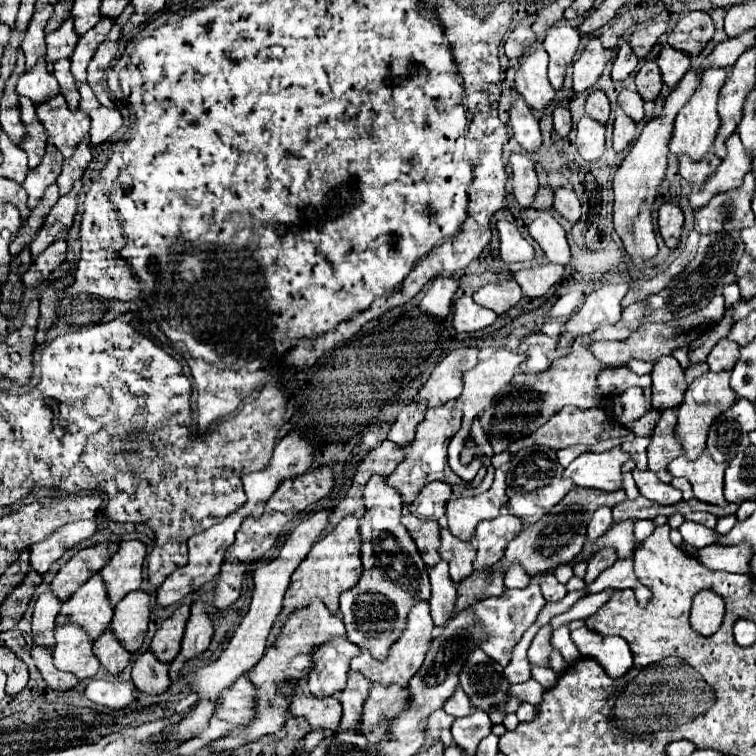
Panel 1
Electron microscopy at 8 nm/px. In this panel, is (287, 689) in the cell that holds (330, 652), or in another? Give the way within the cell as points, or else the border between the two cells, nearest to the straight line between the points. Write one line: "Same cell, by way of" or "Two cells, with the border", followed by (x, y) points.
Two cells, with the border (306, 680), (307, 689), (310, 694), (319, 697), (336, 696)

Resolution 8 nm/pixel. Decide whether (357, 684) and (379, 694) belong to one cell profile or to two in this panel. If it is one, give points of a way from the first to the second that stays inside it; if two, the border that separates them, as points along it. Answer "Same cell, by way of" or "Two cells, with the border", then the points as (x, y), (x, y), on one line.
Two cells, with the border (355, 731), (358, 729), (359, 719), (363, 712), (363, 705), (366, 701), (367, 693), (370, 691), (371, 685), (373, 683)

